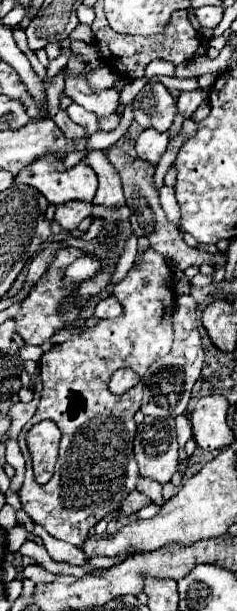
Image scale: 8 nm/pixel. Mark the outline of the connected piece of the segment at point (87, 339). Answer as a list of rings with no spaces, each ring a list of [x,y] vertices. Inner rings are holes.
[[[148,246],[140,260],[134,262],[134,266],[128,270],[128,274],[114,284],[114,296],[120,300],[124,306],[124,316],[116,320],[100,320],[94,328],[84,330],[82,334],[74,336],[72,340],[66,340],[62,344],[56,344],[52,350],[42,354],[42,396],[36,414],[32,420],[22,428],[18,442],[20,450],[24,454],[26,462],[24,486],[20,490],[20,502],[22,508],[28,512],[28,516],[44,526],[48,534],[52,534],[58,540],[70,542],[80,548],[80,542],[88,536],[88,530],[102,520],[106,514],[112,514],[120,508],[122,500],[136,488],[136,478],[138,478],[138,464],[132,452],[132,440],[136,434],[136,422],[134,414],[140,408],[142,402],[142,390],[144,384],[136,384],[124,394],[112,394],[108,390],[110,376],[118,368],[130,368],[134,370],[140,378],[146,374],[146,370],[162,356],[166,356],[172,348],[174,340],[174,322],[172,322],[172,312],[176,304],[176,296],[172,290],[172,270],[166,264],[164,256],[156,252],[152,246]],[[40,420],[54,420],[62,432],[60,440],[60,450],[58,450],[58,460],[56,460],[56,470],[54,476],[48,484],[38,484],[34,480],[32,472],[32,458],[26,446],[26,434],[28,430],[38,424]]]

